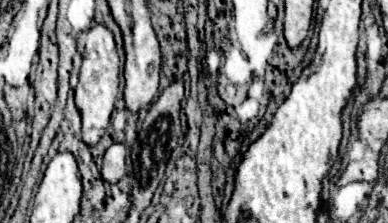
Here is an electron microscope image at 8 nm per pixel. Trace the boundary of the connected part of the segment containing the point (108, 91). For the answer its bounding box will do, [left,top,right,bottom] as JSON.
[76,24,120,146]

